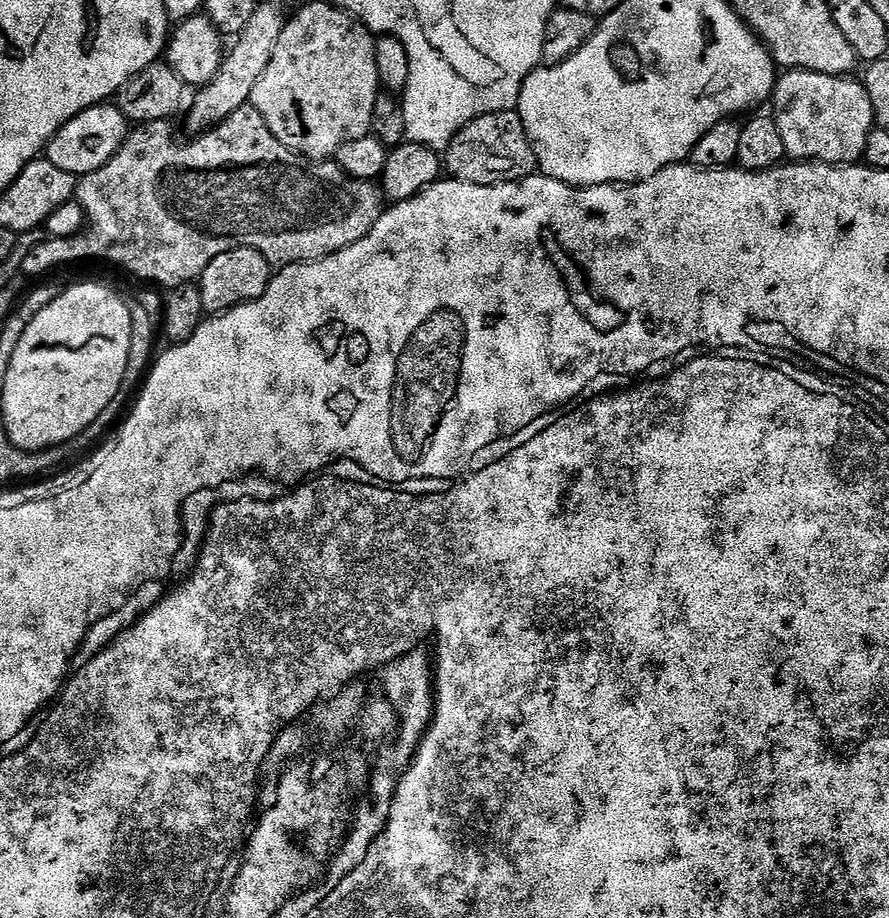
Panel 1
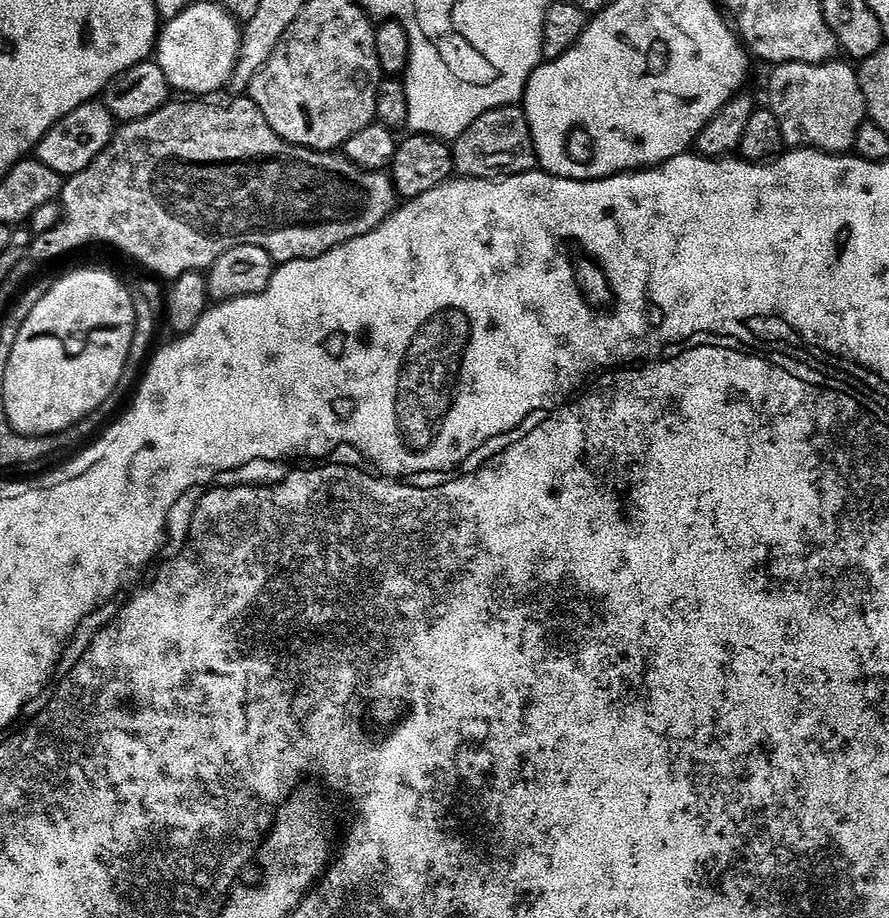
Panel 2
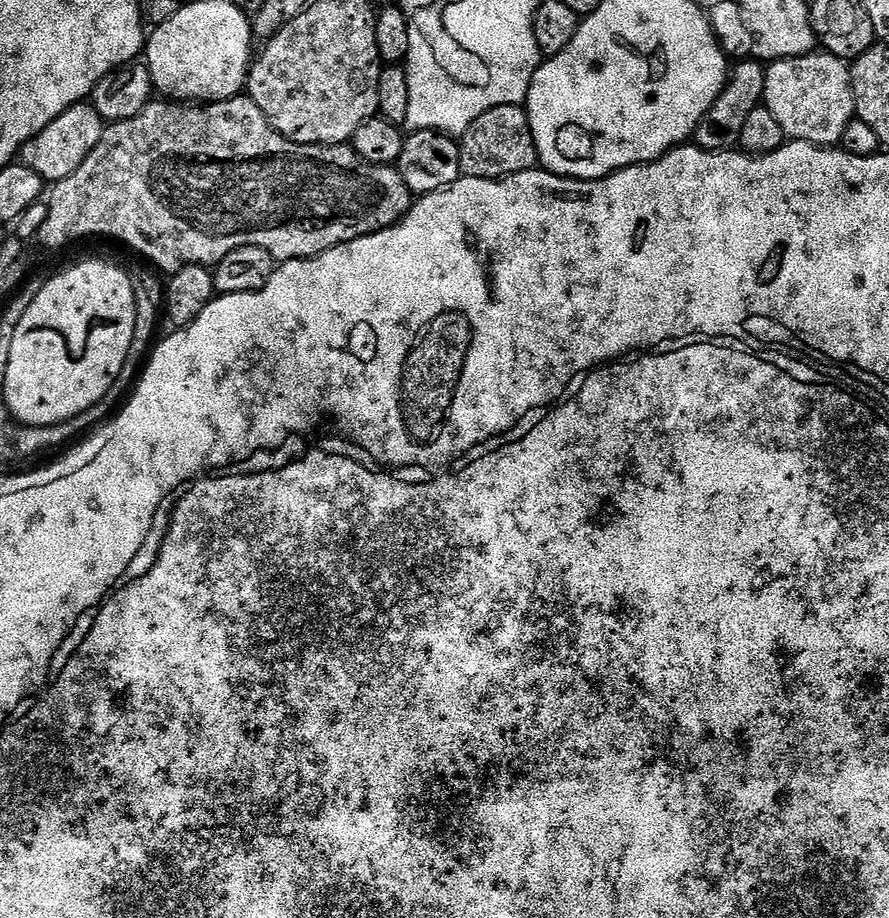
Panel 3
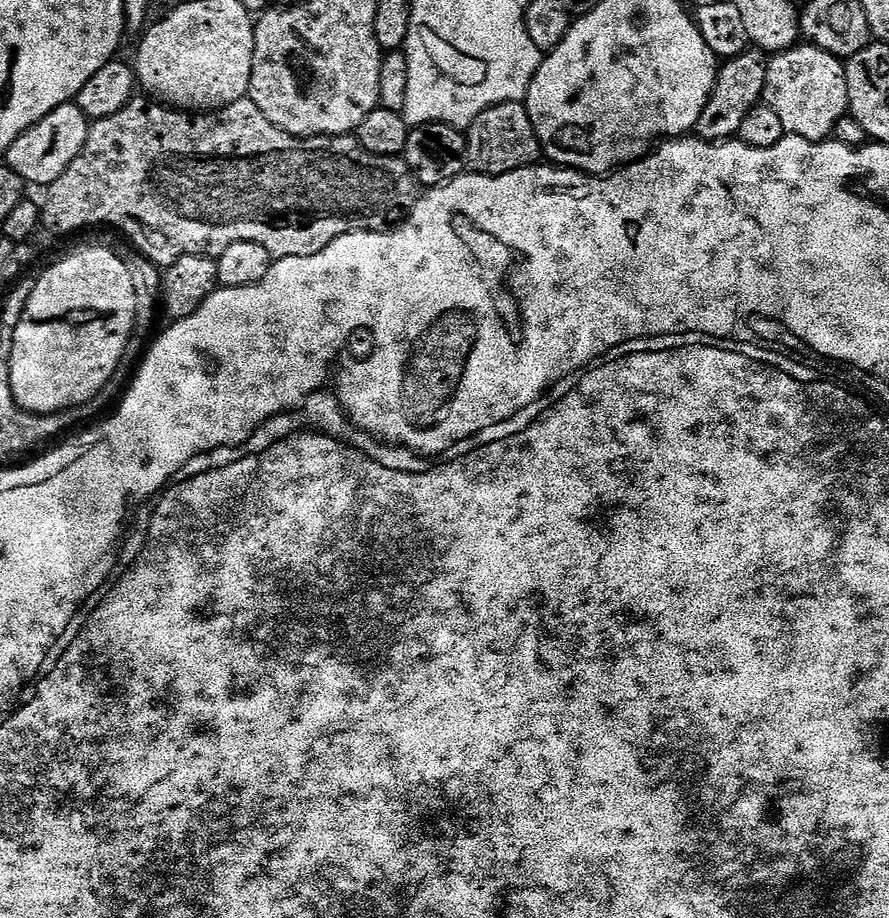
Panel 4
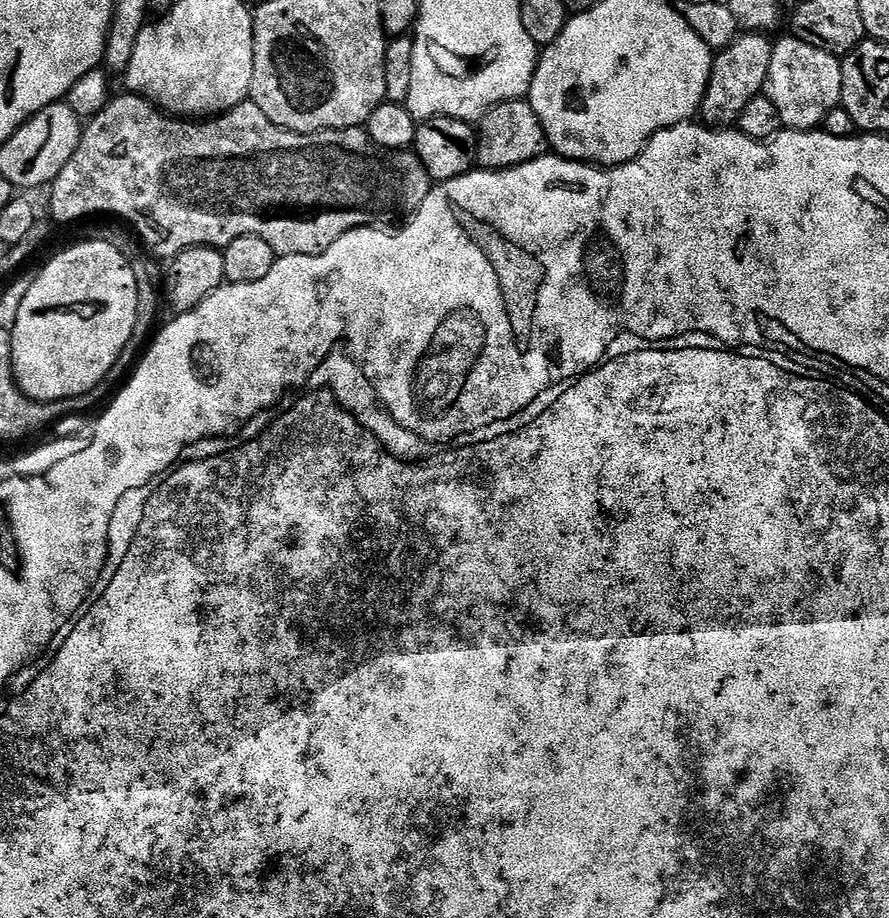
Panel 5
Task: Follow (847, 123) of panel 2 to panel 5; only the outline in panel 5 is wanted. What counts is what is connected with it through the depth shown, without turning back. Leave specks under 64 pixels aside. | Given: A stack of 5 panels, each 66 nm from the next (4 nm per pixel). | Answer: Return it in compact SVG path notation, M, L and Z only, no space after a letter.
M795 34L772 45L770 70L766 74L763 95L774 102L778 118L785 129L810 132L819 129L830 110L841 107L842 66L841 57L830 54L810 42L802 42Z

